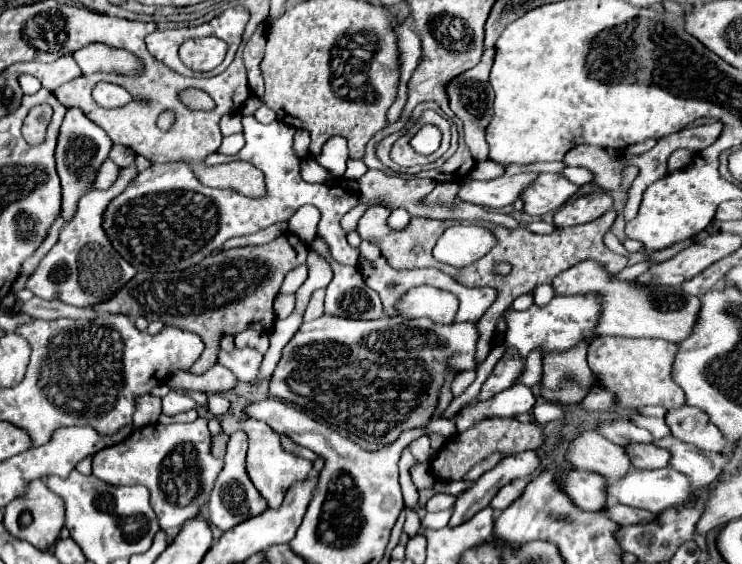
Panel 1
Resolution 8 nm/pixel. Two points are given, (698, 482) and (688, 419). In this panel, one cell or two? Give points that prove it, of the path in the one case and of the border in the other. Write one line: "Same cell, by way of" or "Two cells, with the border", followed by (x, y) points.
Two cells, with the border (671, 434), (684, 443), (695, 445), (700, 451), (707, 454), (723, 453)

